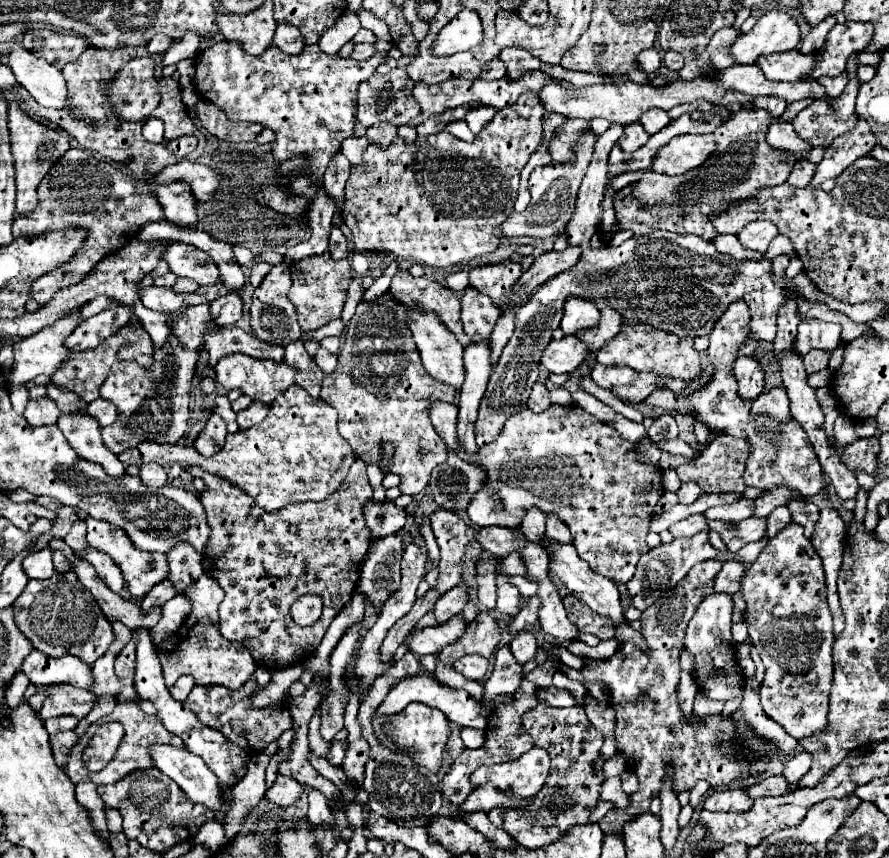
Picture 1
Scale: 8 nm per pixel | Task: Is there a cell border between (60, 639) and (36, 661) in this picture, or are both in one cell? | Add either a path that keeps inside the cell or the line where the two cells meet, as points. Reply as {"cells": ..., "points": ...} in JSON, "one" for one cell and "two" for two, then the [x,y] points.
{"cells":"two","points":[[34,649],[50,657],[72,654],[84,660],[87,664],[92,665]]}

